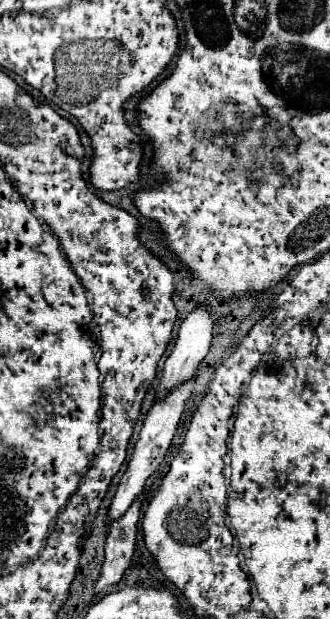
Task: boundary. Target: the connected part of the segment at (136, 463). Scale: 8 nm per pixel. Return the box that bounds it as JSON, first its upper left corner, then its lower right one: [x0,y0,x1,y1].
[106,379,194,525]

